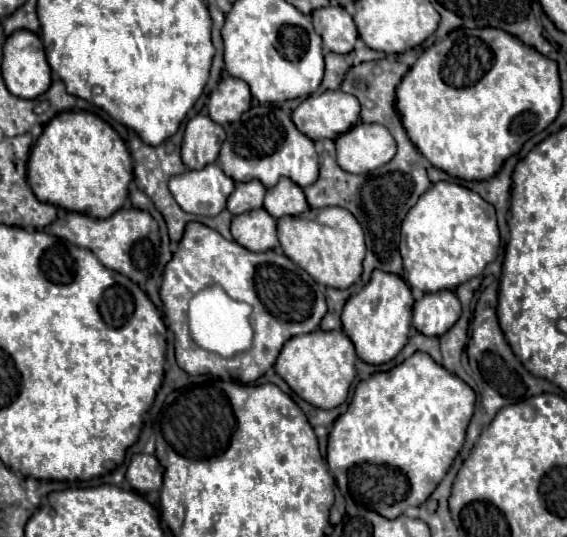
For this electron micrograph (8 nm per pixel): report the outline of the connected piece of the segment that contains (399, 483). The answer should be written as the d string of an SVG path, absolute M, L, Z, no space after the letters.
M415 352L393 370L373 374L369 380L359 382L347 412L335 420L327 446L329 472L335 476L347 504L365 506L389 520L403 514L409 506L423 504L461 450L473 410L475 392L425 352Z

